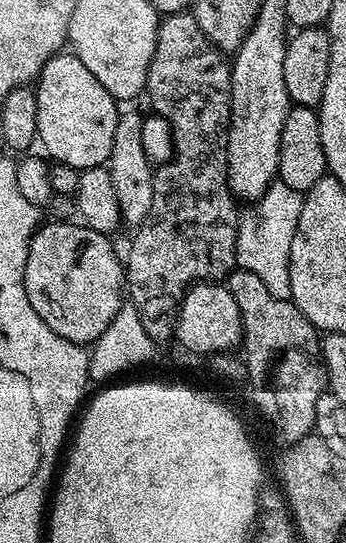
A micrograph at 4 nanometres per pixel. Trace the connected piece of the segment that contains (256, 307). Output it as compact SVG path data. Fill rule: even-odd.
M236 268L225 279L228 290L234 295L237 307L241 311L243 339L245 347L245 367L249 377L267 377L271 369L271 361L275 357L283 357L283 365L291 365L291 369L299 369L303 361L299 361L299 345L321 345L321 337L315 325L309 323L305 315L291 301L277 299L270 294L269 289L261 279L251 271ZM287 345L295 345L295 349L287 349Z

